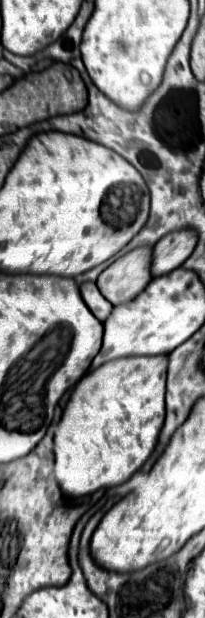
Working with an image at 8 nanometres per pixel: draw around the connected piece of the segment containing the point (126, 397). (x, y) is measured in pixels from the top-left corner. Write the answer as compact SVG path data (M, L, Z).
M116 359L78 381L54 433L54 477L68 497L126 483L150 457L164 423L168 359Z

